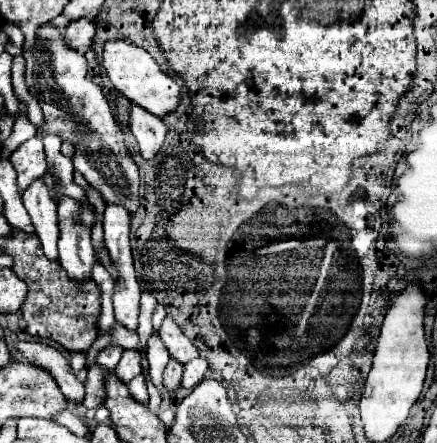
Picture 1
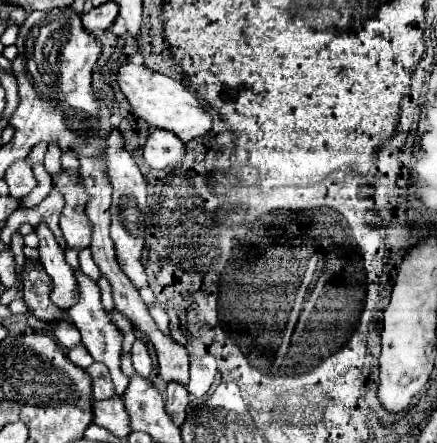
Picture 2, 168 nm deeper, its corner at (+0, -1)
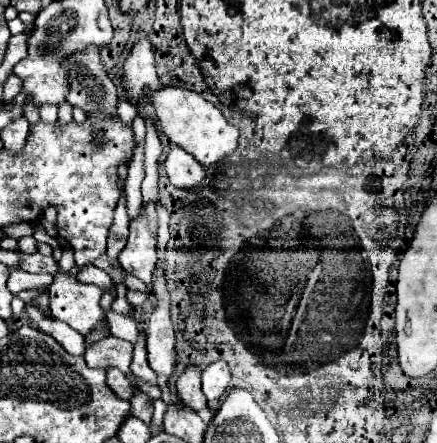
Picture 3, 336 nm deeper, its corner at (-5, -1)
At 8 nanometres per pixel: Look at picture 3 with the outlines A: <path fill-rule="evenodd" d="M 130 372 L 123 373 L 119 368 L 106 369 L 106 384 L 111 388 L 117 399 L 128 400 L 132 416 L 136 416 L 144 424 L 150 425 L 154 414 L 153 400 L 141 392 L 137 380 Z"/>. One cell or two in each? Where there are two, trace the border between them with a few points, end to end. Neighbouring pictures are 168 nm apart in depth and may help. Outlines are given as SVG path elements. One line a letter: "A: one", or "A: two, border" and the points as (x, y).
A: two, border (125, 373), (124, 376), (131, 387), (131, 396), (128, 400)

